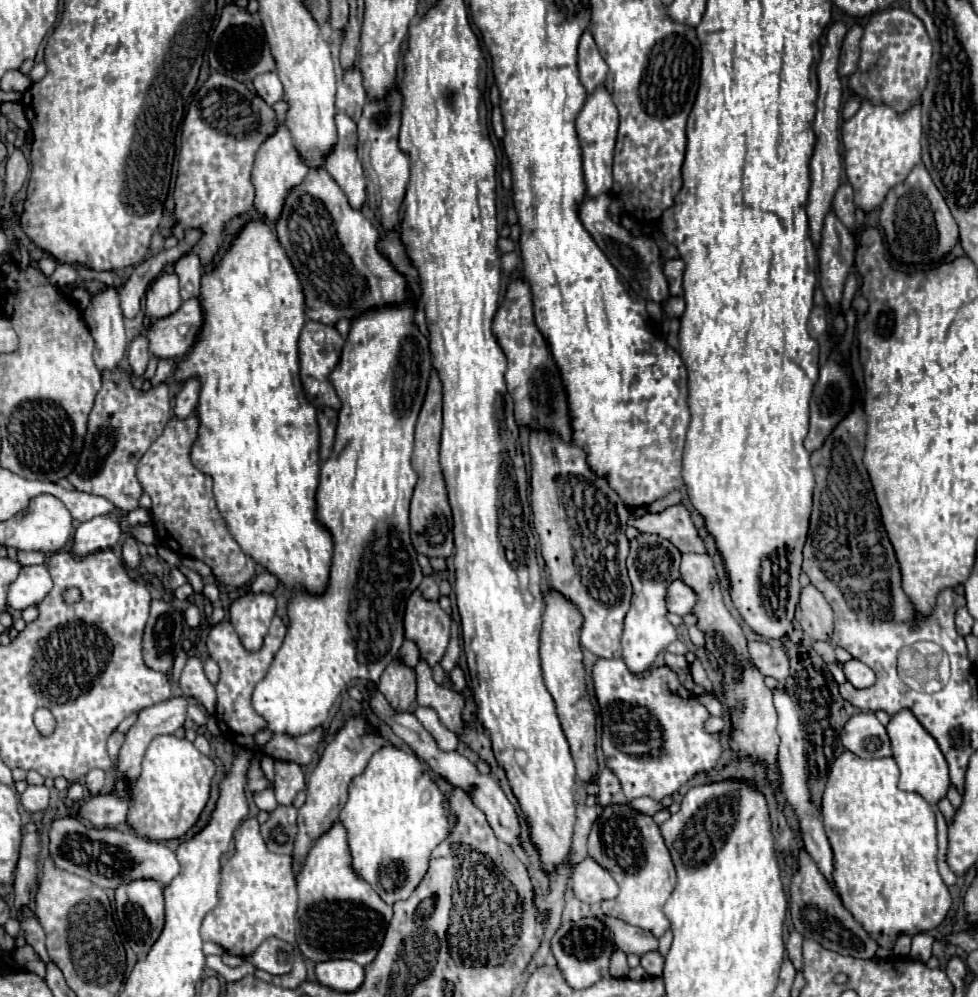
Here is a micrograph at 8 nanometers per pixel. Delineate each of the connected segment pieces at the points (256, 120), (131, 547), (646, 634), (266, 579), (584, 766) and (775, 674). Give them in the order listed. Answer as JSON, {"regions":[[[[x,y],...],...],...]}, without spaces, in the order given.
{"regions":[[[[214,72],[190,102],[182,126],[178,178],[174,188],[176,224],[172,234],[184,240],[184,230],[200,230],[202,236],[188,254],[196,254],[202,264],[212,262],[218,254],[226,224],[252,208],[254,186],[250,174],[254,156],[276,128],[278,120],[274,118],[274,108],[244,82],[226,74]]],[[[128,536],[126,544],[124,544],[124,550],[122,550],[122,556],[124,556],[124,562],[128,568],[138,568],[140,566],[140,554],[138,554],[138,542],[134,536]]],[[[642,534],[630,542],[630,556],[628,556],[628,574],[634,586],[632,606],[624,620],[624,634],[622,634],[622,660],[626,662],[628,670],[634,674],[646,672],[656,656],[666,650],[670,642],[676,640],[676,628],[666,620],[666,588],[672,580],[680,578],[680,550],[656,536],[656,534]]],[[[265,571],[253,580],[250,592],[256,594],[261,592],[272,593],[276,589],[277,585],[277,578],[268,571]]],[[[548,592],[546,596],[546,610],[544,610],[544,624],[542,624],[542,644],[540,644],[540,658],[542,658],[542,674],[544,682],[556,702],[558,718],[562,724],[562,730],[568,738],[572,758],[576,762],[576,780],[578,782],[592,782],[598,774],[598,762],[596,762],[596,716],[594,708],[588,698],[586,690],[586,674],[582,664],[582,650],[580,650],[580,626],[582,616],[578,608],[566,600],[558,592]]],[[[751,641],[748,642],[748,652],[762,675],[776,680],[784,680],[788,676],[788,657],[782,649],[765,641]]]]}

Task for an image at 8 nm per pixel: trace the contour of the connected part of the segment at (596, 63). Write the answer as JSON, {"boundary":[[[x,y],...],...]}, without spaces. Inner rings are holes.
{"boundary":[[[590,32],[582,34],[578,46],[578,70],[580,70],[580,82],[588,94],[592,94],[598,86],[602,86],[608,74],[608,64],[600,56]]]}

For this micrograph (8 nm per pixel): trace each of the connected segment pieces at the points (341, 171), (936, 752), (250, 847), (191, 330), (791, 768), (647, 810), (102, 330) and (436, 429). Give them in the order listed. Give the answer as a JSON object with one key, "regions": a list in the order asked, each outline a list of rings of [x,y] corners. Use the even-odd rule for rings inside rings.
{"regions":[[[[340,112],[336,114],[336,126],[338,126],[338,144],[326,158],[326,170],[346,194],[350,206],[354,210],[360,210],[366,204],[366,180],[362,166],[356,166],[358,164],[356,122]]],[[[904,708],[890,716],[890,722],[886,724],[890,742],[892,742],[892,756],[900,768],[900,790],[906,792],[918,792],[926,802],[936,804],[940,798],[946,796],[946,790],[950,786],[948,778],[948,764],[944,754],[938,748],[938,742],[930,736],[930,732],[918,722],[918,718],[912,714],[912,710]]],[[[246,818],[240,824],[240,828],[234,834],[234,842],[236,842],[236,854],[224,864],[224,868],[220,872],[222,882],[218,886],[218,906],[214,906],[214,910],[210,910],[202,922],[202,928],[200,928],[202,940],[216,942],[226,952],[236,954],[236,956],[248,956],[270,936],[278,936],[280,940],[294,944],[298,894],[296,894],[296,880],[294,880],[294,872],[292,872],[292,856],[272,854],[266,848],[266,844],[260,836],[260,826],[258,826],[256,818]]],[[[200,298],[186,300],[178,312],[168,318],[154,320],[146,328],[146,336],[150,342],[150,354],[158,358],[178,358],[186,356],[202,328],[204,310]]],[[[772,690],[774,692],[774,706],[778,712],[778,734],[780,734],[780,752],[778,752],[778,766],[782,772],[782,792],[786,796],[786,802],[794,808],[796,818],[800,822],[800,830],[802,830],[802,840],[804,840],[804,848],[806,852],[812,856],[812,860],[818,864],[818,870],[826,876],[826,880],[834,886],[832,880],[832,872],[834,872],[834,854],[832,854],[832,846],[828,842],[824,824],[822,824],[822,816],[820,816],[820,806],[812,800],[812,792],[808,786],[808,776],[806,776],[806,754],[804,754],[804,732],[800,728],[800,720],[798,720],[798,712],[796,706],[790,698],[790,694],[780,692],[780,690]]],[[[634,798],[634,800],[630,800],[628,804],[630,804],[632,810],[638,810],[638,812],[642,812],[642,814],[646,814],[646,816],[652,816],[652,814],[656,814],[658,810],[662,810],[660,802],[652,800],[652,798]]],[[[110,286],[96,294],[90,306],[84,310],[84,320],[96,342],[94,362],[98,370],[118,368],[126,352],[126,334],[118,300],[118,288]]],[[[432,372],[428,392],[424,406],[418,416],[416,424],[416,442],[414,442],[414,454],[412,454],[412,466],[418,474],[418,484],[414,488],[412,506],[410,506],[410,526],[412,526],[412,544],[416,552],[428,556],[428,558],[448,558],[454,552],[452,542],[452,512],[448,506],[446,496],[446,484],[438,462],[438,448],[440,448],[440,430],[442,430],[442,384]]]]}

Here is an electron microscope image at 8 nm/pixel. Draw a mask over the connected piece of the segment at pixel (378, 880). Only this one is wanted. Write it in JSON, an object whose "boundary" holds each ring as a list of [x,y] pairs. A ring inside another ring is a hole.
{"boundary":[[[384,746],[370,758],[366,770],[350,782],[348,794],[350,796],[340,814],[340,822],[348,832],[348,848],[354,872],[362,880],[372,884],[386,904],[406,900],[424,878],[432,850],[452,832],[446,800],[438,784],[432,780],[422,760],[406,754],[396,746]]]}

